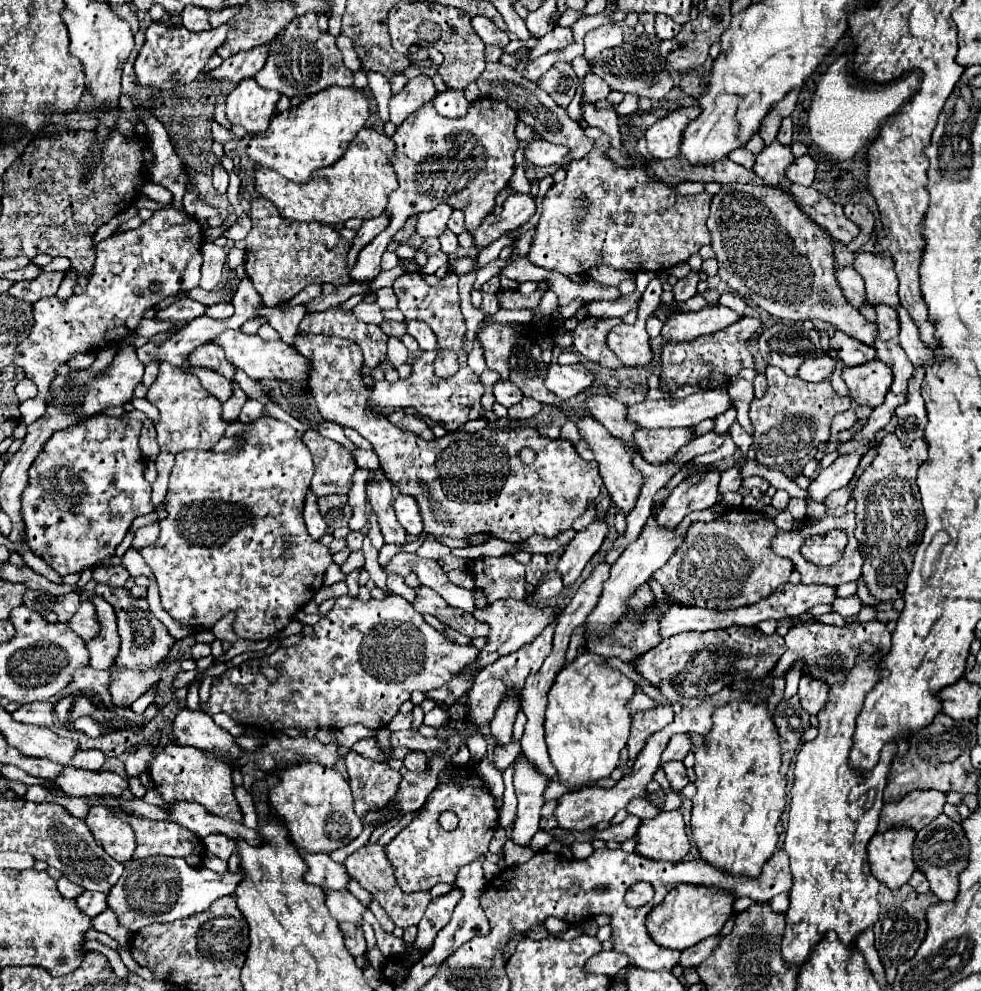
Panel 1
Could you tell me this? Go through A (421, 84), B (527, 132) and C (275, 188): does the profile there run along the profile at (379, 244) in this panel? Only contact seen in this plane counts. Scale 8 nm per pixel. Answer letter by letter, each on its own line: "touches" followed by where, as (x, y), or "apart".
A: touches (413, 111)
B: touches (514, 131)
C: touches (394, 171)

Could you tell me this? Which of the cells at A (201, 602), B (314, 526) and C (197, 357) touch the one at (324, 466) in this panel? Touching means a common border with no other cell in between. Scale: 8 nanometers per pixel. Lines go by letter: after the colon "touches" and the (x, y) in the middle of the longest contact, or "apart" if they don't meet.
A: touches (311, 460)
B: touches (314, 494)
C: apart

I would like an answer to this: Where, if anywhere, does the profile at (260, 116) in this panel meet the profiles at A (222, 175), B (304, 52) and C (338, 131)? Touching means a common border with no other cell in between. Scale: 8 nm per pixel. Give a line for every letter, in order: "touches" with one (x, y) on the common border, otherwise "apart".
A: apart
B: touches (266, 89)
C: touches (265, 129)

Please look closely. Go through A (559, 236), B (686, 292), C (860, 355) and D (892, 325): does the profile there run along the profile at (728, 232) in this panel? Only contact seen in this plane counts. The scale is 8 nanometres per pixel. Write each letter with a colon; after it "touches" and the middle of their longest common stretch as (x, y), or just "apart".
A: touches (707, 219)
B: apart
C: touches (854, 337)
D: touches (877, 328)

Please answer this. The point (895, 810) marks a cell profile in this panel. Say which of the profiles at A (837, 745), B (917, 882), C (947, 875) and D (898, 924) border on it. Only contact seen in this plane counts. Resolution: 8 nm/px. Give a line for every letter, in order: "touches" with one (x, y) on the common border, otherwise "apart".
A: touches (878, 816)
B: apart
C: touches (930, 822)
D: apart

